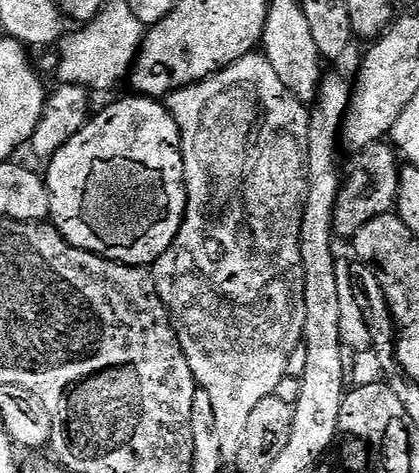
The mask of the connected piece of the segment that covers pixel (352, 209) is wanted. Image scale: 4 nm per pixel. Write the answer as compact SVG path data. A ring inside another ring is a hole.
M390 143L369 145L355 157L358 158L354 161L354 170L347 177L345 174L334 208L334 235L338 239L353 239L364 223L372 223L372 219L391 212L398 203L400 157L395 146Z

